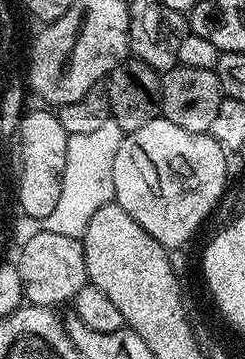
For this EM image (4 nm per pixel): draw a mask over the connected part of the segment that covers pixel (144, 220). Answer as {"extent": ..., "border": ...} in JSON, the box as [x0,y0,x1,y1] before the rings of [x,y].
{"extent":[113,117,228,247],"border":[[[155,117],[136,131],[124,133],[121,148],[117,148],[117,157],[113,160],[114,201],[163,247],[183,246],[218,204],[227,186],[227,158],[228,151],[210,133],[185,132],[185,128],[177,128],[169,119]]]}

